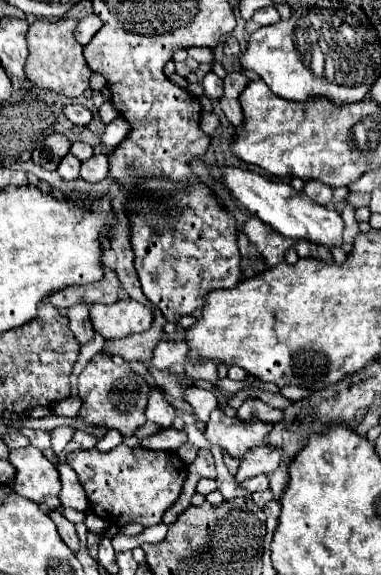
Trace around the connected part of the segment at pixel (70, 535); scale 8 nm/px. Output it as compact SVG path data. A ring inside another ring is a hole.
M50 511L50 517L52 517L52 521L56 523L58 533L60 533L60 537L64 539L64 543L76 553L76 551L80 549L80 541L78 541L78 535L76 535L74 523L70 523L60 511Z

